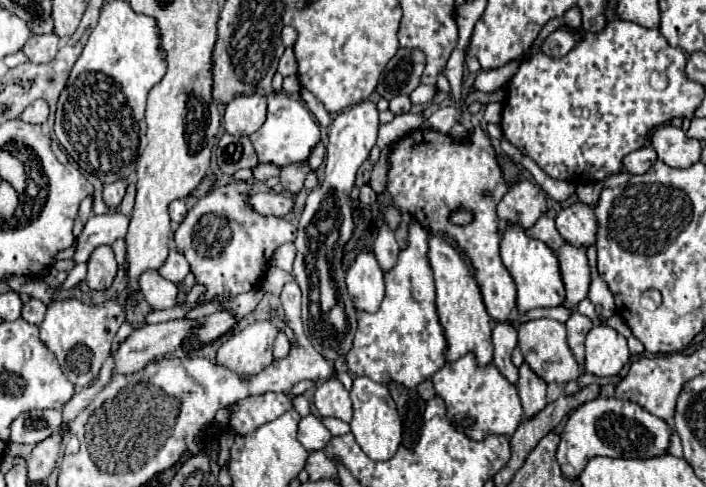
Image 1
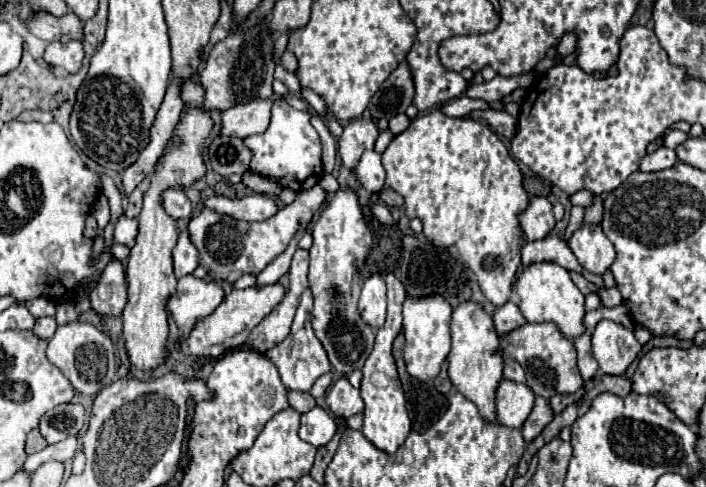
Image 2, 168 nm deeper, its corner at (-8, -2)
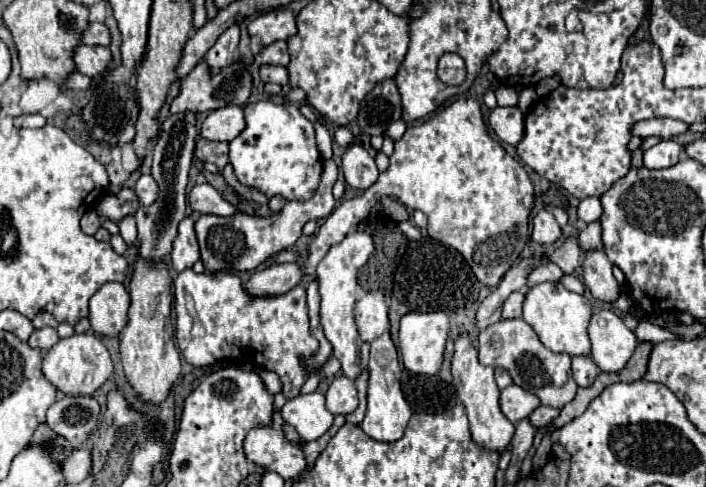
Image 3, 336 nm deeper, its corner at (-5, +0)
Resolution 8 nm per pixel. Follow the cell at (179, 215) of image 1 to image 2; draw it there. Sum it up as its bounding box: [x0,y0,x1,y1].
[162,188,190,220]

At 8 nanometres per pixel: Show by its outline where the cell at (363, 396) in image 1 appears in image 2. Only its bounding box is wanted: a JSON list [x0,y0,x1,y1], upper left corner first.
[360,274,410,454]

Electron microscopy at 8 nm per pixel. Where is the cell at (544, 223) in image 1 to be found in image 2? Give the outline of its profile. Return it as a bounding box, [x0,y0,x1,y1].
[522,234,605,287]

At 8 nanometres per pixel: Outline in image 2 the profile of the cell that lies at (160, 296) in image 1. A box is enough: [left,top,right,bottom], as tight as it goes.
[168,274,224,338]

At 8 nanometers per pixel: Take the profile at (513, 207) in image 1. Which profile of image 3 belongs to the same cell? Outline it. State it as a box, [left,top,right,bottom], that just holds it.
[531,208,561,246]

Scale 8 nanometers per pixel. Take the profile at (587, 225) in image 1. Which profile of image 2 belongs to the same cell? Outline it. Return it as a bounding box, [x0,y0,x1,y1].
[568,224,614,276]

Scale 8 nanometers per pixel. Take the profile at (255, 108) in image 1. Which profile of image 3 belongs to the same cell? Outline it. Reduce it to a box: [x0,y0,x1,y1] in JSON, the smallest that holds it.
[201,106,247,142]

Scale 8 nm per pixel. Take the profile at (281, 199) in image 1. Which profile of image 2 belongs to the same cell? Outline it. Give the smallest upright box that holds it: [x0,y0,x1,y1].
[204,194,278,220]

